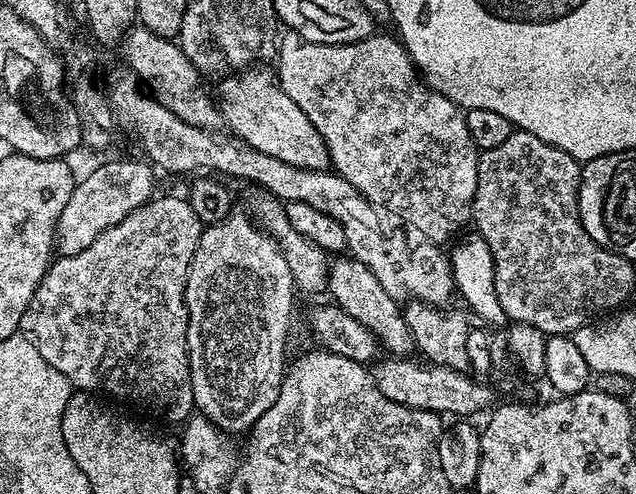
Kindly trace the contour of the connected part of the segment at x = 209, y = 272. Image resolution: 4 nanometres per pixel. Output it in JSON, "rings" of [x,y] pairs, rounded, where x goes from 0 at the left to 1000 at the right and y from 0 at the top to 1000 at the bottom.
{"rings":[[[363,429],[346,451],[319,462],[292,575],[299,640],[292,713],[299,725],[305,818],[316,842],[357,881],[398,870],[415,832],[434,816],[453,745],[450,680],[456,674],[456,632],[465,599],[459,553],[436,486],[382,431]]]}

